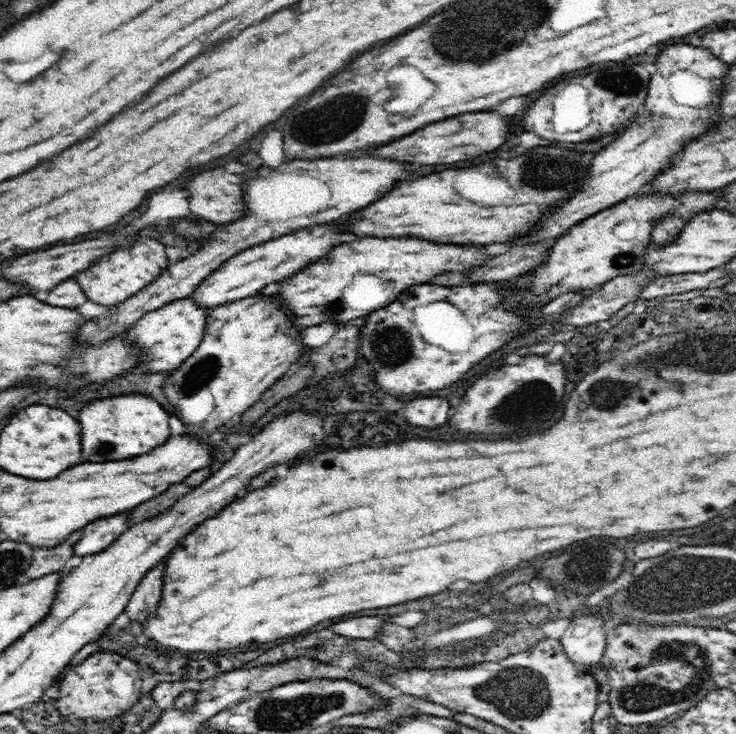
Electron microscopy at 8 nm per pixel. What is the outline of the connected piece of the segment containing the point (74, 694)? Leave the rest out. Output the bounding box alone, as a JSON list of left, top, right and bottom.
[58,652,140,718]

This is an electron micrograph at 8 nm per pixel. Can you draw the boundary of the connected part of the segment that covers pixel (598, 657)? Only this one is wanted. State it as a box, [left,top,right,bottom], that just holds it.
[559,612,606,669]

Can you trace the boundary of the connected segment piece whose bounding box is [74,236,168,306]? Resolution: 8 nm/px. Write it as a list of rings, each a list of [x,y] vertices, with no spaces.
[[[140,236],[136,244],[132,244],[130,248],[118,248],[116,252],[110,252],[110,256],[100,258],[96,264],[92,264],[92,268],[78,272],[78,276],[74,278],[80,282],[82,290],[92,302],[104,306],[116,306],[118,302],[124,302],[126,298],[147,287],[152,280],[160,276],[161,272],[164,272],[165,268],[168,268],[168,256],[164,250],[166,246],[162,242],[148,236]]]

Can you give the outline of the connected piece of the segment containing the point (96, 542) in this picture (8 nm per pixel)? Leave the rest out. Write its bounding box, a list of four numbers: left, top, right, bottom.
[74,512,128,558]

